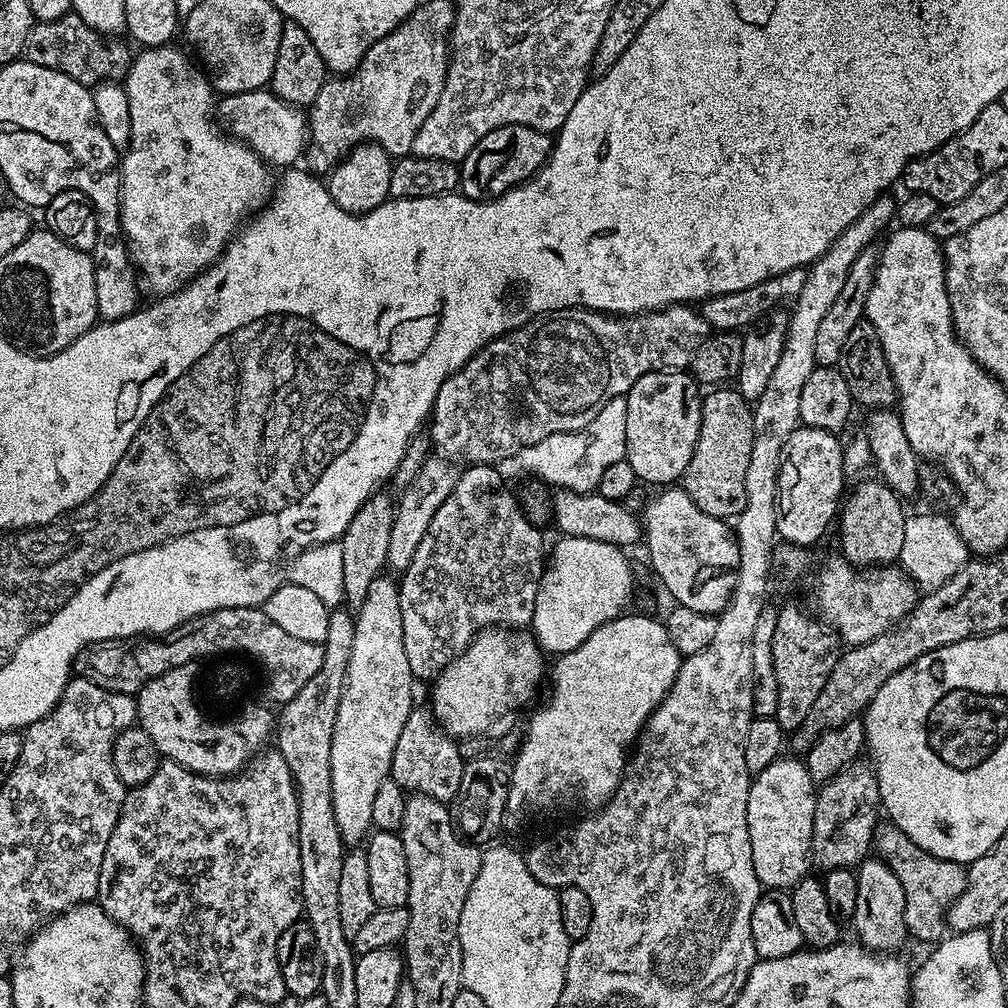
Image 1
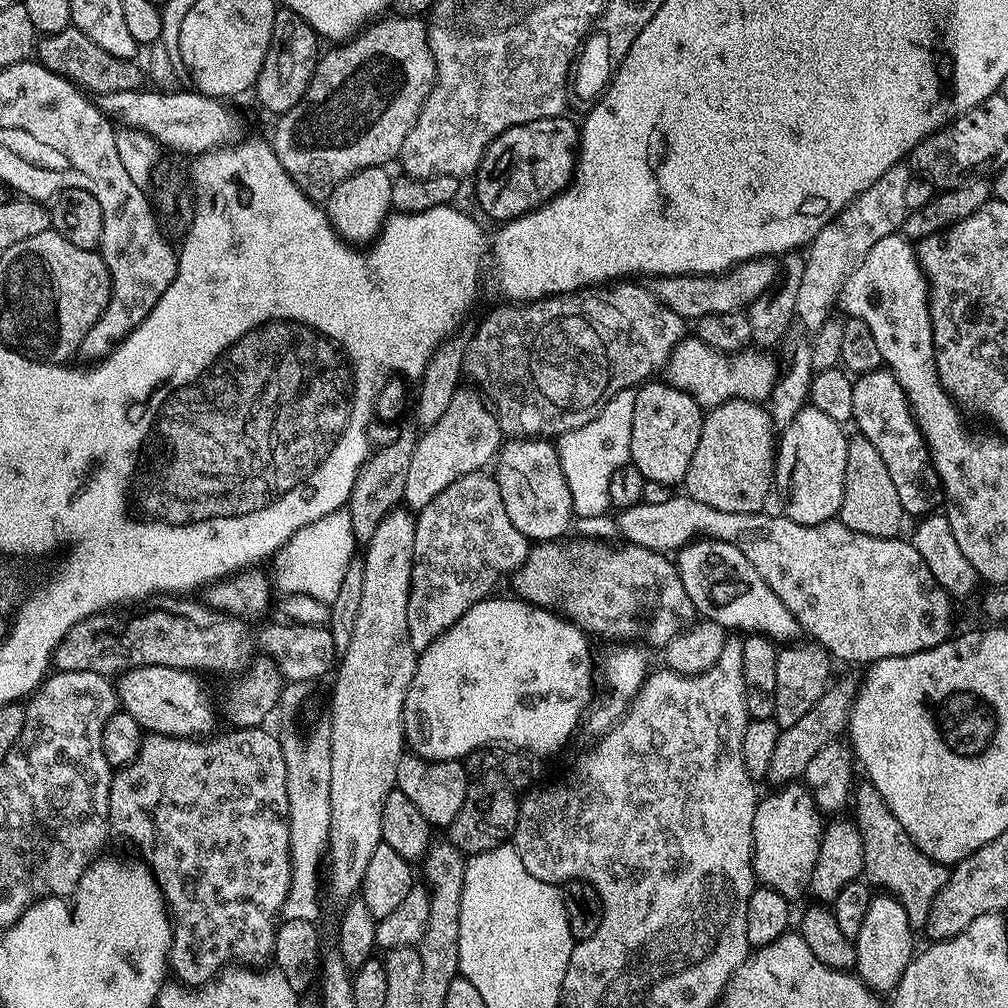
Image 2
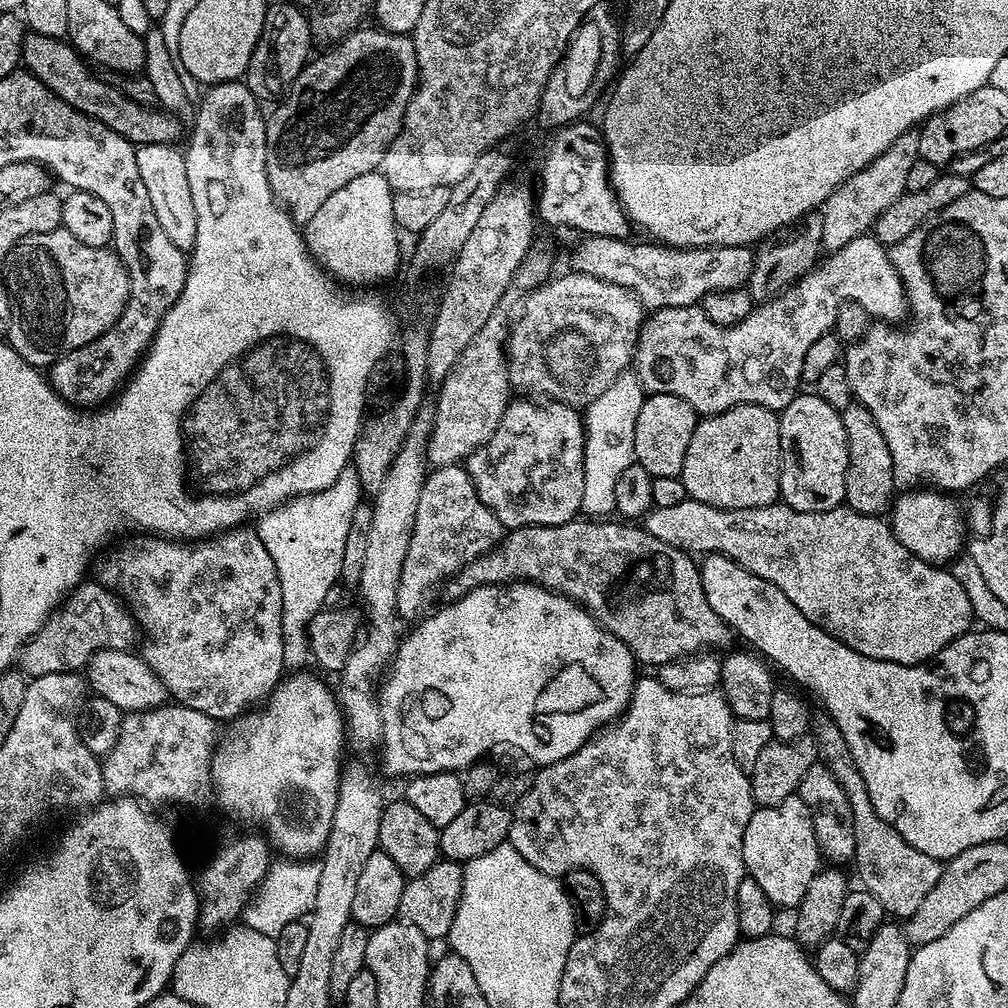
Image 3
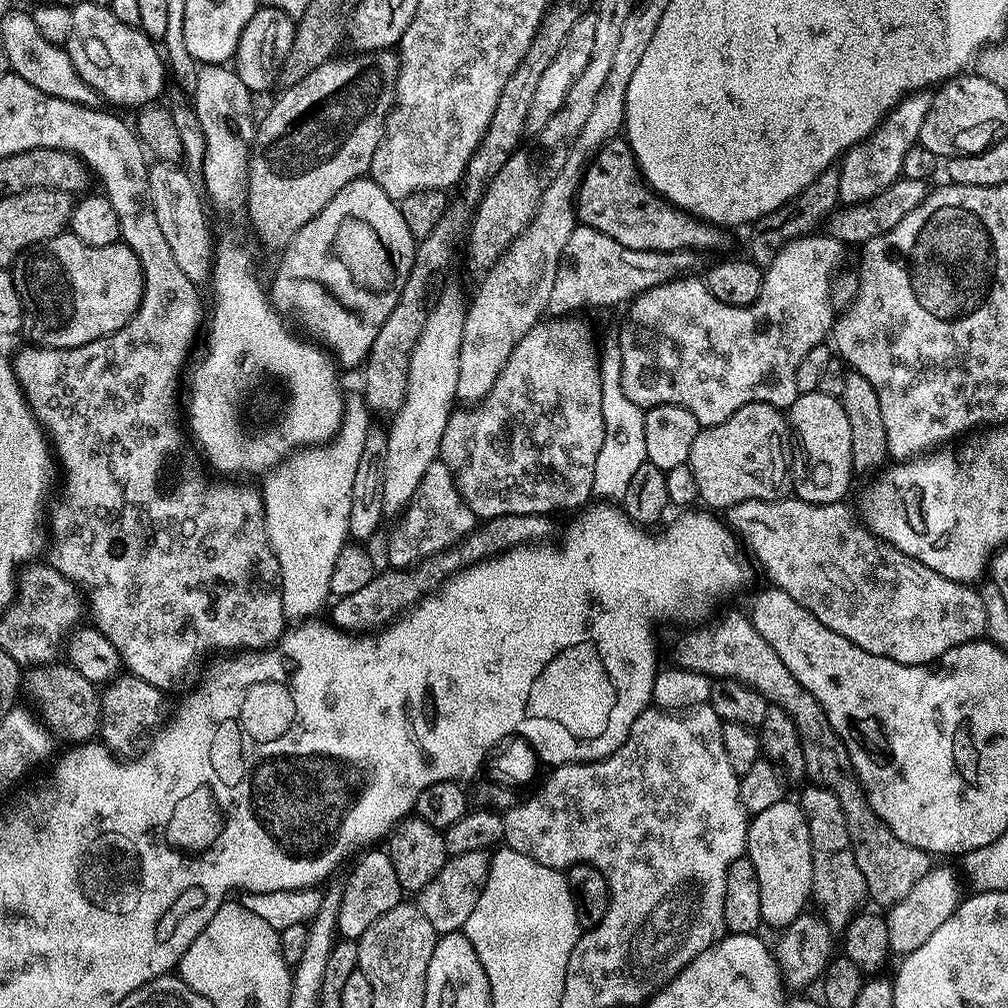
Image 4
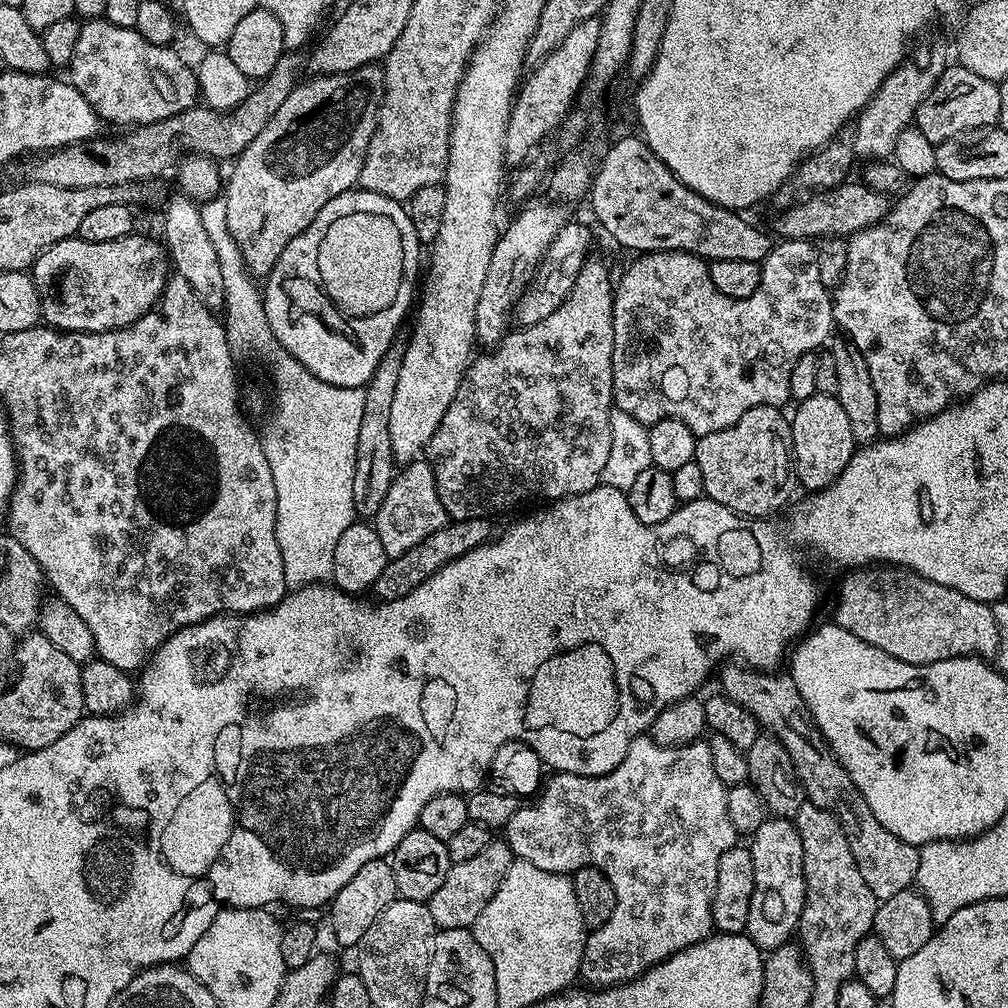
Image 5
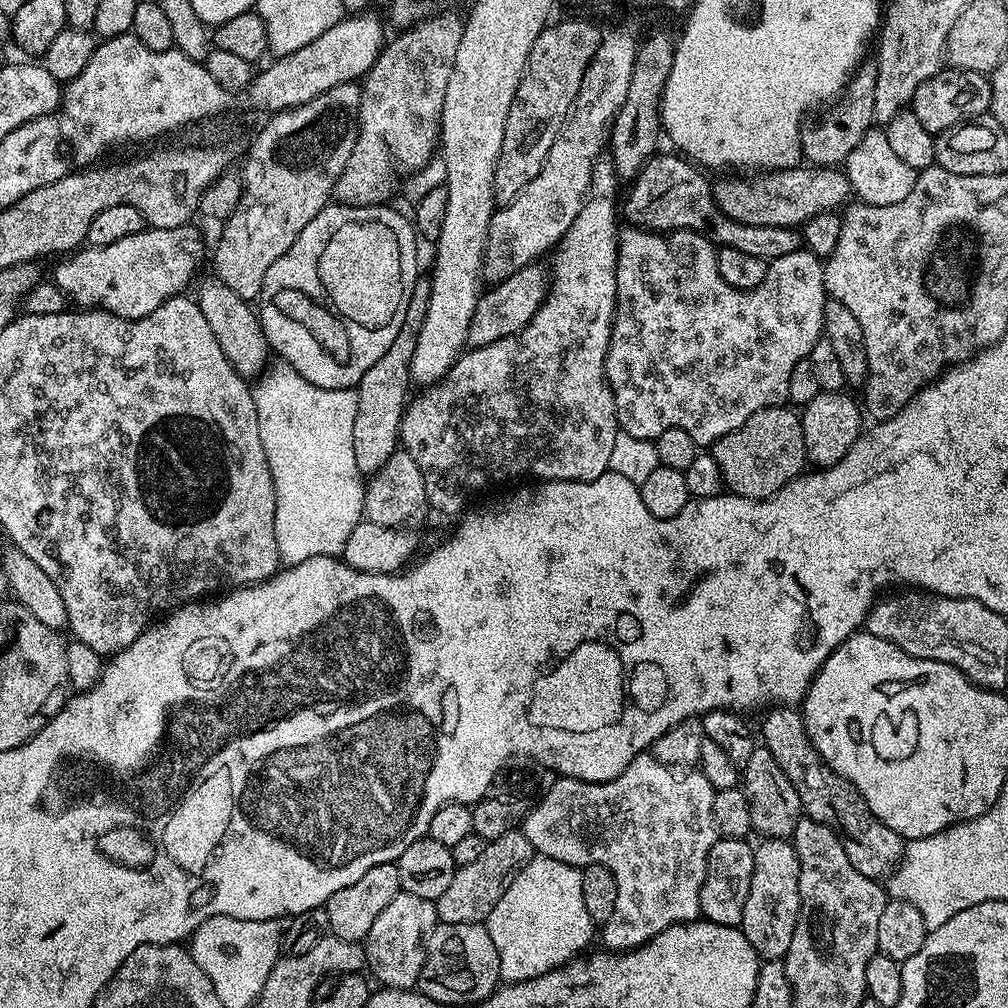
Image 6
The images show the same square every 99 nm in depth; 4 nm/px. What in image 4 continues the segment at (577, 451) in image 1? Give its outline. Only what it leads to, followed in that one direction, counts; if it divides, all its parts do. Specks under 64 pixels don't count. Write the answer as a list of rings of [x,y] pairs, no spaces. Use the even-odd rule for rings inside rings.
[[[612,338],[598,348],[600,358],[600,385],[602,386],[602,450],[598,450],[598,462],[594,462],[594,486],[592,495],[600,502],[620,502],[626,494],[626,485],[638,466],[646,463],[645,409],[638,407],[622,390],[622,350],[619,339]]]

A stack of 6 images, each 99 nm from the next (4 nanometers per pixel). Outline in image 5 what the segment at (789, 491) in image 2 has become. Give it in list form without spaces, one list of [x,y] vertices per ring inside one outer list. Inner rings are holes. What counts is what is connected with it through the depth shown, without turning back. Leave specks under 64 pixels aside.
[[[817,392],[815,396],[799,401],[795,405],[796,413],[791,413],[792,425],[792,459],[794,476],[809,493],[820,492],[829,488],[846,470],[850,458],[856,453],[857,443],[850,430],[850,417],[842,410],[838,398]]]

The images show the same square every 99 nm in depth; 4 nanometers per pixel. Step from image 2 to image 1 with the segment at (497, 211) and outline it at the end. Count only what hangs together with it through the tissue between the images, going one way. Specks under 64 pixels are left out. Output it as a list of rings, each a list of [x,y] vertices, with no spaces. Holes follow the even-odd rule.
[[[525,124],[498,126],[498,130],[490,130],[490,134],[486,134],[486,138],[482,138],[482,142],[459,161],[459,191],[471,200],[494,200],[505,196],[509,190],[535,176],[552,153],[553,143],[549,133],[539,132]]]

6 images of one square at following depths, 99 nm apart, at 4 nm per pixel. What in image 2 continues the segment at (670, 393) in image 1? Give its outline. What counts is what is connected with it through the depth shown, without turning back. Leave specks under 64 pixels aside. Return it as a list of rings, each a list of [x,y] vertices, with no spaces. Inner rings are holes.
[[[645,382],[636,388],[636,397],[634,398],[634,422],[630,426],[630,454],[632,455],[632,465],[644,475],[645,480],[650,482],[662,482],[669,486],[683,485],[686,470],[690,470],[690,458],[694,458],[694,450],[698,446],[698,438],[702,434],[702,426],[704,425],[705,413],[702,411],[700,404],[694,402],[694,398],[690,398],[690,394],[686,394],[682,390],[678,390],[667,382],[659,382],[660,384],[652,384],[656,382]]]

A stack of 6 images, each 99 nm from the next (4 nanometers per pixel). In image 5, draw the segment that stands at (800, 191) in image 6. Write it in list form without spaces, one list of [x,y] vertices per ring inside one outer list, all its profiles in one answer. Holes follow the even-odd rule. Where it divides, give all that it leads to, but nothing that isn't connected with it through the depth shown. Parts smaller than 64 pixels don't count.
[[[845,182],[839,184],[837,188],[811,193],[807,198],[801,199],[804,200],[801,204],[786,209],[776,220],[775,235],[785,240],[809,242],[830,236],[847,238],[884,219],[890,209],[889,197],[876,189],[869,188],[864,182],[852,183]]]

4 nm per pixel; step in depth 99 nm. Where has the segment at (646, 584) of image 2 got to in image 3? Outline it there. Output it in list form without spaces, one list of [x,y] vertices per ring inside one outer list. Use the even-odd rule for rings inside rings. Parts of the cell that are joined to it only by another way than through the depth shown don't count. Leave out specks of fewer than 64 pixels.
[[[577,518],[559,524],[558,526],[526,526],[525,528],[513,528],[505,535],[504,539],[496,545],[495,548],[489,550],[486,554],[482,554],[478,558],[474,558],[474,562],[470,562],[462,570],[458,570],[454,575],[449,576],[443,585],[444,600],[451,602],[460,600],[466,594],[470,594],[470,590],[481,588],[482,586],[490,586],[491,584],[510,584],[513,582],[527,582],[530,584],[538,584],[541,588],[549,588],[551,592],[556,592],[560,596],[567,596],[569,600],[576,601],[581,608],[586,611],[600,623],[610,634],[614,634],[614,638],[618,638],[632,652],[632,656],[641,665],[653,664],[659,666],[669,664],[675,660],[683,660],[685,656],[694,656],[705,650],[720,650],[724,643],[730,637],[730,629],[727,624],[722,622],[722,618],[718,618],[718,614],[714,614],[714,610],[710,610],[710,602],[706,602],[706,594],[700,585],[700,569],[697,561],[691,555],[682,550],[678,550],[674,546],[670,546],[666,542],[662,542],[658,538],[654,538],[649,534],[643,526],[637,526],[632,522],[619,522],[620,524],[608,524],[612,522],[601,522],[596,518]]]

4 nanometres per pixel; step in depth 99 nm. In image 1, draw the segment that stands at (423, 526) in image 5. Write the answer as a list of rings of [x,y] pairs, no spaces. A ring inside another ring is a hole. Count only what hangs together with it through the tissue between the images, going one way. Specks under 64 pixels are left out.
[[[474,464],[465,467],[456,477],[454,490],[450,490],[450,498],[438,506],[438,514],[434,514],[430,526],[426,529],[426,535],[422,538],[422,543],[418,545],[418,550],[414,550],[414,558],[410,566],[406,569],[398,580],[400,589],[400,609],[402,610],[402,643],[406,645],[406,659],[410,662],[410,670],[417,681],[435,681],[436,675],[447,666],[456,656],[461,656],[468,648],[468,643],[478,632],[483,632],[485,628],[493,626],[503,626],[513,630],[524,630],[531,625],[534,614],[534,602],[538,594],[540,579],[544,573],[546,563],[546,544],[540,537],[540,532],[535,523],[524,515],[521,501],[516,500],[514,493],[508,489],[509,481],[500,473],[499,467],[491,464]]]

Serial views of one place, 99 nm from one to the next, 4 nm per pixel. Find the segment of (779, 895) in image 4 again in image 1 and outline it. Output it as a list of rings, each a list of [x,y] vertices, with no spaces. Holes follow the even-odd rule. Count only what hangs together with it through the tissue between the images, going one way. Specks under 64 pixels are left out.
[[[781,758],[770,762],[766,770],[751,777],[752,785],[746,802],[746,826],[750,830],[750,846],[754,874],[768,890],[790,890],[803,876],[809,875],[812,864],[812,835],[814,834],[814,806],[816,805],[817,781],[810,778],[803,759]]]

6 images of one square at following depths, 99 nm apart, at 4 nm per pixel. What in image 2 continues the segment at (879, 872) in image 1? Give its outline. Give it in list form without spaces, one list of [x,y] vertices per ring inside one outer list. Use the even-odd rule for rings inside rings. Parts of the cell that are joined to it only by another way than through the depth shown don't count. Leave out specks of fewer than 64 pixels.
[[[873,895],[866,918],[862,918],[862,930],[854,938],[856,946],[855,975],[872,992],[877,994],[891,994],[896,991],[898,982],[912,960],[912,935],[914,929],[910,918],[906,918],[906,910],[902,910],[902,902],[898,902],[890,895]]]

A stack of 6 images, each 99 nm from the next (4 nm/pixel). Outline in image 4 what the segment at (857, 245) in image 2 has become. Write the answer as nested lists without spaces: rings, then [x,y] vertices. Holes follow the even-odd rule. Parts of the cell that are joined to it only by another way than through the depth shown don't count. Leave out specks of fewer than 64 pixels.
[[[911,92],[904,96],[888,111],[884,121],[872,131],[861,144],[856,144],[849,152],[845,152],[839,161],[840,204],[861,204],[886,190],[895,180],[901,179],[900,171],[906,154],[916,145],[920,139],[922,130],[922,118],[930,110],[932,92]]]

